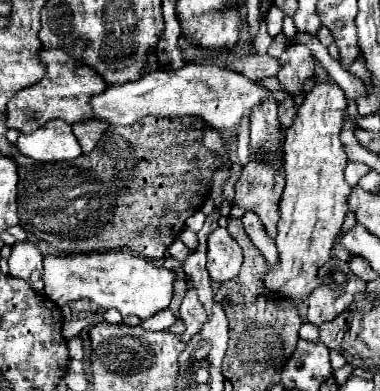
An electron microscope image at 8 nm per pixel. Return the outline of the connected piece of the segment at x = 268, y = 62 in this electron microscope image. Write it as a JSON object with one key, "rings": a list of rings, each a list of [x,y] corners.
{"rings":[[[246,54],[240,58],[230,60],[230,68],[236,72],[242,72],[250,80],[258,80],[264,76],[274,76],[278,72],[278,60],[272,56],[260,56],[260,54]]]}

